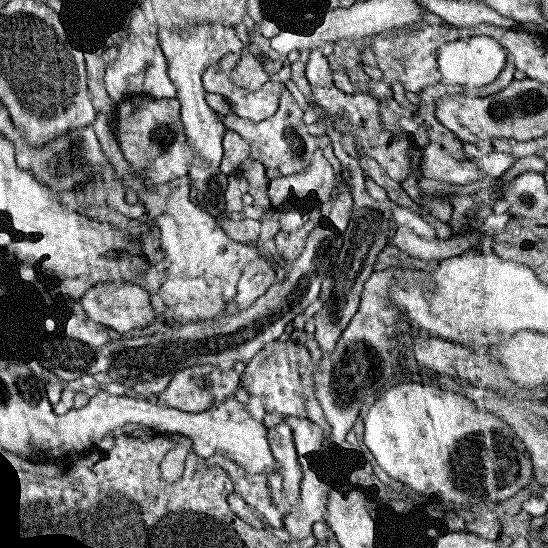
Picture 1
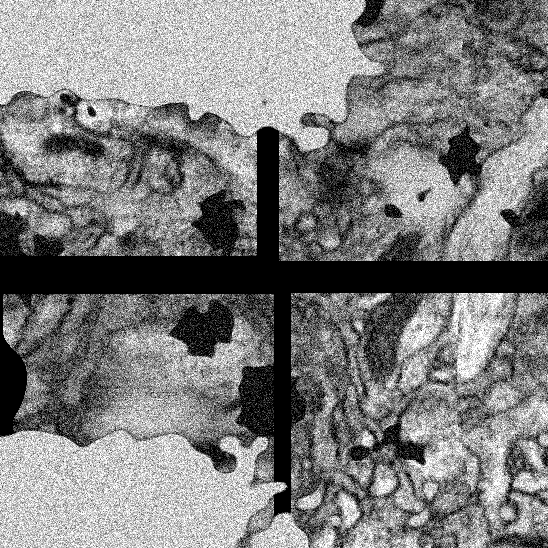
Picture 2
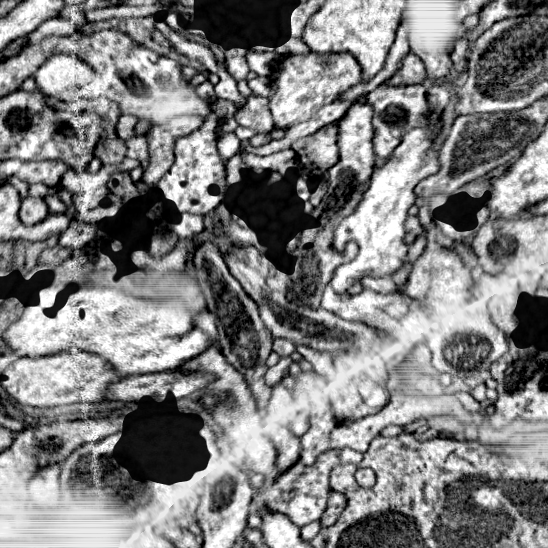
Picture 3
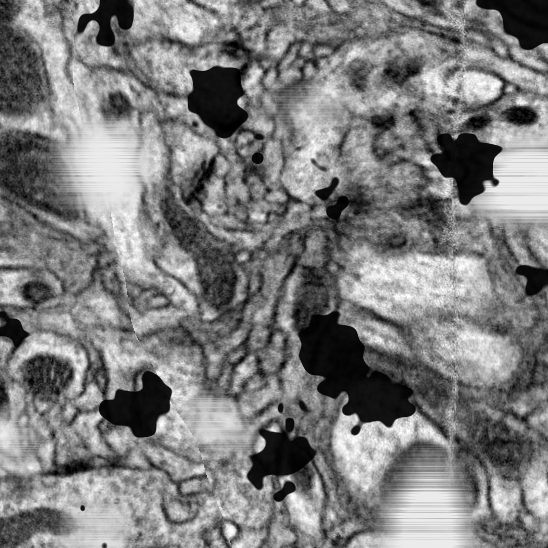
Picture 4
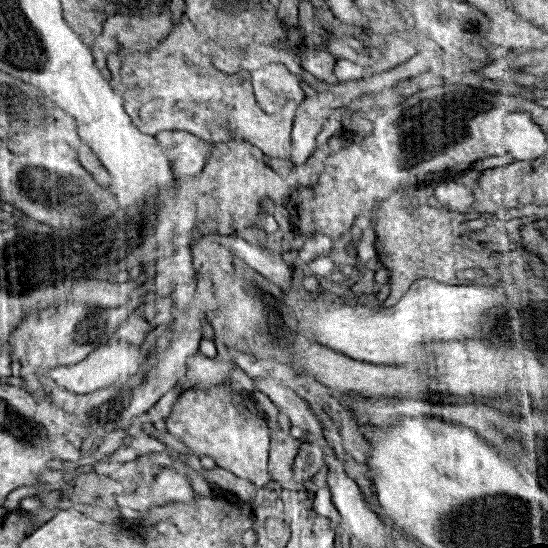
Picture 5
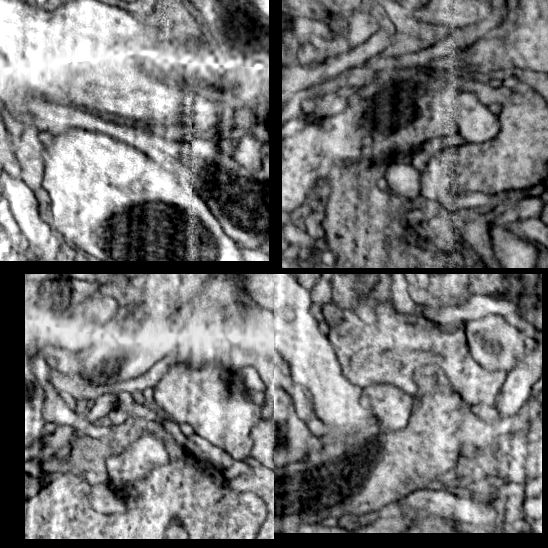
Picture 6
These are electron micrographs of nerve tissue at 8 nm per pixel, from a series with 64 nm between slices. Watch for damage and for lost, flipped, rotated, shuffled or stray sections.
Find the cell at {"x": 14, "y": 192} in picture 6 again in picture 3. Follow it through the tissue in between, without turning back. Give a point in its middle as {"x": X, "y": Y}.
{"x": 221, "y": 515}

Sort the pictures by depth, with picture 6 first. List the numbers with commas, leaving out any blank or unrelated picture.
6, 5, 2, 4, 3, 1

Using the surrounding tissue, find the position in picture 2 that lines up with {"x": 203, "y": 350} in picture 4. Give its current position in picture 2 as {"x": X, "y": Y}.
{"x": 397, "y": 418}

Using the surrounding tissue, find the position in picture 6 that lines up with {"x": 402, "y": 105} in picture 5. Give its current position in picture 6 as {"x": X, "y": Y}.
{"x": 359, "y": 85}

